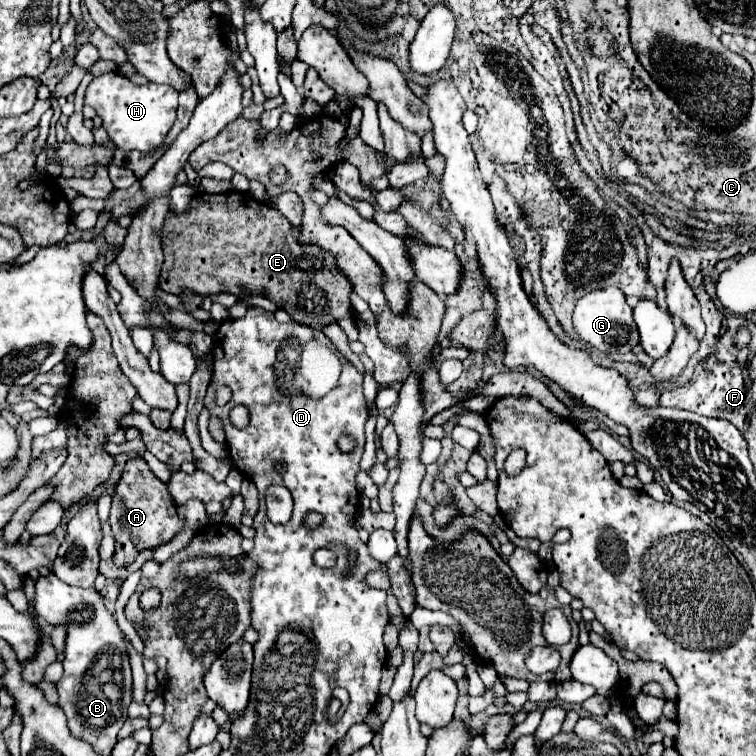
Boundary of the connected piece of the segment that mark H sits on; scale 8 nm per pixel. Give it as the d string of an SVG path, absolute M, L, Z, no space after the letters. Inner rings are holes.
M104 74L90 82L84 104L92 106L104 120L104 130L120 150L150 152L162 144L176 120L178 92L164 84L148 82L144 86L136 86L120 74Z

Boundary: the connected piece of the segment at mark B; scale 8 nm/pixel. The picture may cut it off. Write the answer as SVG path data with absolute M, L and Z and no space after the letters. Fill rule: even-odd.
M52 572L38 576L34 588L34 614L48 624L62 624L68 628L64 674L56 684L58 706L66 712L68 728L72 736L86 740L94 752L110 754L118 730L128 720L128 706L132 702L132 672L124 632L94 588L84 590L68 586Z

